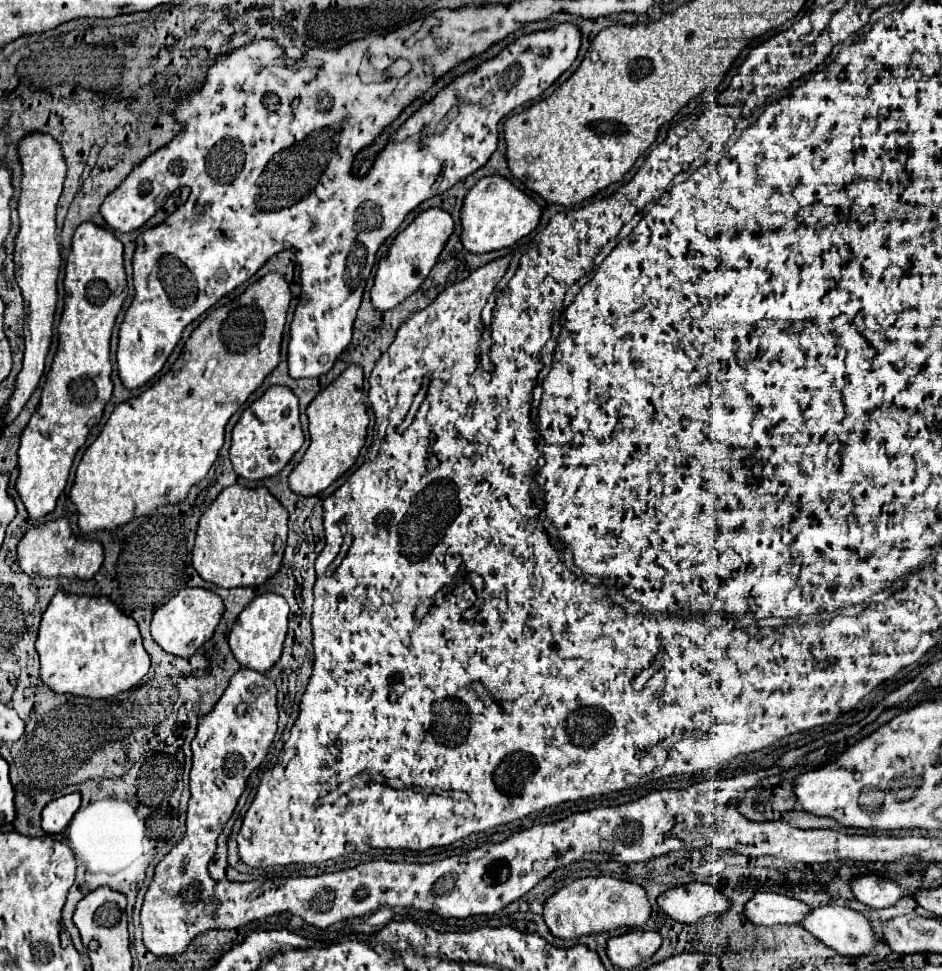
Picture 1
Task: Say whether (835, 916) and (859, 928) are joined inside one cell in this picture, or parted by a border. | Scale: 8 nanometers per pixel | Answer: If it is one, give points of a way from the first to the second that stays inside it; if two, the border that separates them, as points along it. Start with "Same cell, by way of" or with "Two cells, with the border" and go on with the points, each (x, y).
Same cell, by way of (847, 927)

